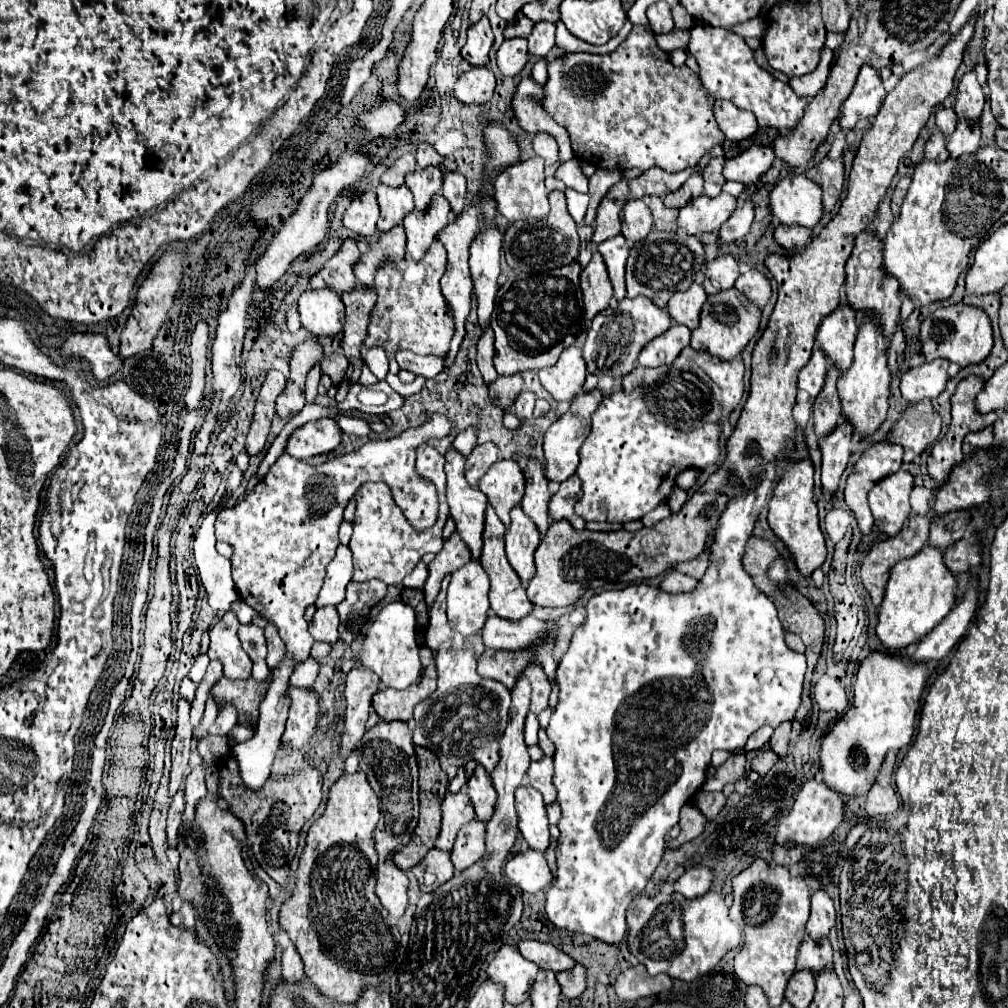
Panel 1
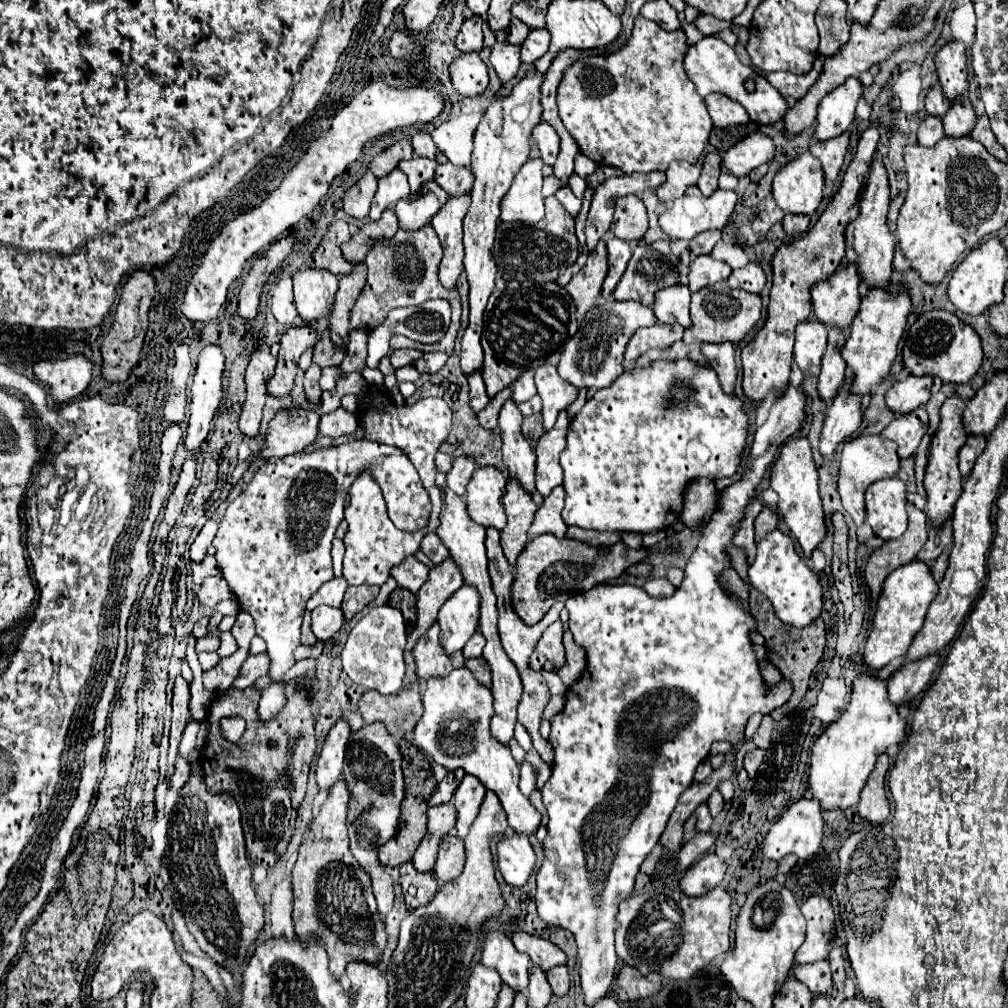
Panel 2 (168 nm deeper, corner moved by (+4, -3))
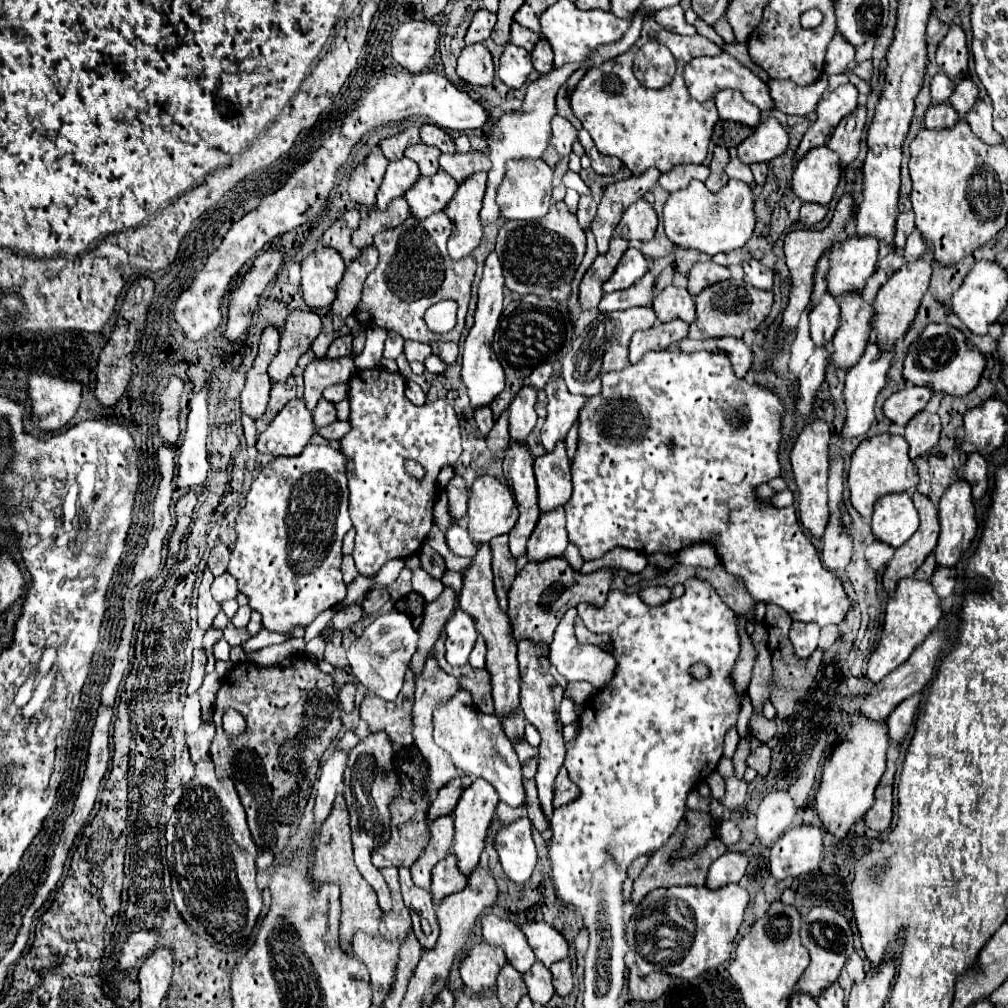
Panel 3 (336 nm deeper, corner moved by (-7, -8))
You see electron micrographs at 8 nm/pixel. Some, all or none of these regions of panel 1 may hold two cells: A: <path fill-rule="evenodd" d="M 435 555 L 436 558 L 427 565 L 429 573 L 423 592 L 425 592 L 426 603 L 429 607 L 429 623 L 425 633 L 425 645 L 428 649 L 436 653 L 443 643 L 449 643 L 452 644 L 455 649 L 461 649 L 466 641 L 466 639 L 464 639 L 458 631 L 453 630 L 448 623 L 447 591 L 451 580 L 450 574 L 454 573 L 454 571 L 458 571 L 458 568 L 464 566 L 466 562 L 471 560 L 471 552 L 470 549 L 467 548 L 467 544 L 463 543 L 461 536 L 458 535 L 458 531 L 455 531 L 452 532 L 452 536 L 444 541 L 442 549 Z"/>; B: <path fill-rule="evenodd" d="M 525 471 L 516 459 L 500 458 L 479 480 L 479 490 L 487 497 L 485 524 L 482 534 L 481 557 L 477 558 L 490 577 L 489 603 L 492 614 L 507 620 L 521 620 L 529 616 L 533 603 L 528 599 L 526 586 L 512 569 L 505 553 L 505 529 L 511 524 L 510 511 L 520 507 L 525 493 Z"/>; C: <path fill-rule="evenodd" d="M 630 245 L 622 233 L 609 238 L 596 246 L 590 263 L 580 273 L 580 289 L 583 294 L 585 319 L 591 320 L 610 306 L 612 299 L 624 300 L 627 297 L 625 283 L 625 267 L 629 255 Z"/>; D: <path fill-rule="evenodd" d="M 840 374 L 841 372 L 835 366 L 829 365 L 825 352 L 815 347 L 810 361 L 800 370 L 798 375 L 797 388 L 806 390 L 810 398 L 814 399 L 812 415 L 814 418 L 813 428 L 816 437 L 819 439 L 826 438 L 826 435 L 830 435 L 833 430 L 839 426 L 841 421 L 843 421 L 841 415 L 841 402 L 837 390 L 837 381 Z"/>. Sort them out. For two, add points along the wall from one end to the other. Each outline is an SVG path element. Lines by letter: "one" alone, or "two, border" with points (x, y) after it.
A: two, border (449, 574), (441, 580), (438, 593), (430, 607)
B: two, border (487, 503), (496, 515), (506, 527)
C: two, border (597, 250), (603, 260), (615, 298)
D: two, border (829, 365), (821, 390), (814, 399)

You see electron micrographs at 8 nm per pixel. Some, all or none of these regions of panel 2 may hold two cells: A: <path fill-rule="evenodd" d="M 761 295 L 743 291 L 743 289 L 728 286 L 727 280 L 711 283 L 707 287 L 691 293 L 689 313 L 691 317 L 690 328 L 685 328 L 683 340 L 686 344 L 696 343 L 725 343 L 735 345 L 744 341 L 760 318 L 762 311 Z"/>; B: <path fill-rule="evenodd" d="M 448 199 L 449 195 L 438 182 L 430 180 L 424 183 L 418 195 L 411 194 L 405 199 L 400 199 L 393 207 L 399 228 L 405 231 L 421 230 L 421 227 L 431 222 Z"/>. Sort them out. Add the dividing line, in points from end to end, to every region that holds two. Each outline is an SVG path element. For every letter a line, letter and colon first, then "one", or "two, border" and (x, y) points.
A: one
B: one

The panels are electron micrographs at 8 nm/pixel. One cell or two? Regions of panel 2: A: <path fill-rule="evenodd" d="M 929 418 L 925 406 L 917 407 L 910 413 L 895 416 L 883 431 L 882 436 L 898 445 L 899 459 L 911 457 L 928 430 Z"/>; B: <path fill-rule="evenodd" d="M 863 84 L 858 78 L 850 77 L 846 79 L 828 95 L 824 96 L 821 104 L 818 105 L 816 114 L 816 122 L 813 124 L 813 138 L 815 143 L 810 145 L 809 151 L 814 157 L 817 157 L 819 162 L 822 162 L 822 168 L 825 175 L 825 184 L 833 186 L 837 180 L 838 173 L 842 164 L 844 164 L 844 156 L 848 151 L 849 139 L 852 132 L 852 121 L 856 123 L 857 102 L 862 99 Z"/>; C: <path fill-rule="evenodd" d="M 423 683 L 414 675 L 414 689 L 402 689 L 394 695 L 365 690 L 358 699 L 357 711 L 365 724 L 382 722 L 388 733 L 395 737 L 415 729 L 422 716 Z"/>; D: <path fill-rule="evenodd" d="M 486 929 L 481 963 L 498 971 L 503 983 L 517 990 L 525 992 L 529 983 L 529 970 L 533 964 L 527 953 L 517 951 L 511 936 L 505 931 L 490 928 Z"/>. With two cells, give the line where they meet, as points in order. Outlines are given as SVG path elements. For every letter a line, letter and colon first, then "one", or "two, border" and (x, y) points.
A: one
B: two, border (851, 129), (846, 129), (831, 138), (815, 140)
C: one
D: one

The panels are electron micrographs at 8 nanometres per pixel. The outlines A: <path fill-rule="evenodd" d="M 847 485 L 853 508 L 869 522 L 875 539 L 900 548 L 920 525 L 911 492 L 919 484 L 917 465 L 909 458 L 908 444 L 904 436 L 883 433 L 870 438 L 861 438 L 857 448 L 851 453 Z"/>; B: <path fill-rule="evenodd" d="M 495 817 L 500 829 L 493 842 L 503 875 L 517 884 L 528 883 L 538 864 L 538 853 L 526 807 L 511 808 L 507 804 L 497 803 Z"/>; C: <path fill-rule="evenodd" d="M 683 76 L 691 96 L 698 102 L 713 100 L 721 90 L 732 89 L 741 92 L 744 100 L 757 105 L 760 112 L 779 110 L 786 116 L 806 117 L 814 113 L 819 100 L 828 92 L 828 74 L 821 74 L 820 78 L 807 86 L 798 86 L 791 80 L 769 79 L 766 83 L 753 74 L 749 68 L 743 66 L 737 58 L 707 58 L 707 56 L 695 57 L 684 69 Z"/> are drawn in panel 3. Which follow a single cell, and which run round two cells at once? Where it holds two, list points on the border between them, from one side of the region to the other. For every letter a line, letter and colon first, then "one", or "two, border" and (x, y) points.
A: two, border (910, 492), (904, 489), (885, 493), (874, 504), (870, 523)
B: two, border (526, 816), (506, 824), (499, 824)
C: two, border (766, 83), (770, 96), (776, 109)

